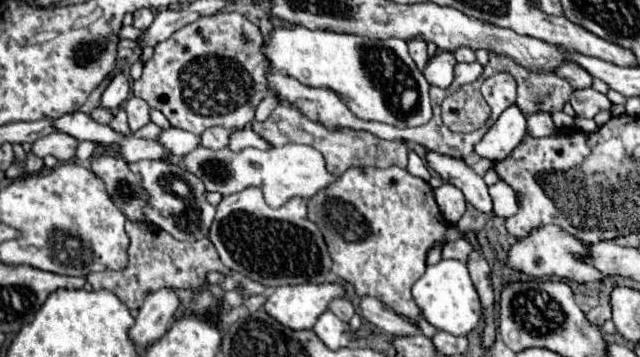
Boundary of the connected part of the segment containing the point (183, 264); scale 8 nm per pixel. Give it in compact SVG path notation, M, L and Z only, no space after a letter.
M126 222L126 232L130 236L126 268L94 272L94 274L88 274L86 280L92 284L94 290L114 292L130 310L140 308L146 294L158 288L164 288L164 286L174 290L200 288L206 282L206 274L210 270L228 274L226 266L222 266L218 258L218 252L214 250L214 244L208 238L202 238L196 242L182 242L166 234L164 230L158 230L158 228L152 230L152 224L136 224L136 222Z

